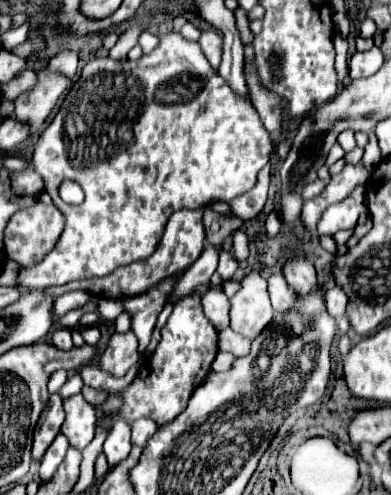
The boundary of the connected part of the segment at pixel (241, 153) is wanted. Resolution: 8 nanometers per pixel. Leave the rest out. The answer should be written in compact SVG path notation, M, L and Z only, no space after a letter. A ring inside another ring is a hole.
M170 32L160 36L160 46L152 54L136 62L116 62L112 58L90 60L82 68L80 78L72 84L66 106L60 108L50 126L40 134L32 154L32 168L42 176L44 188L48 188L46 192L64 212L66 228L54 250L42 262L20 270L20 284L46 288L72 280L96 278L136 258L148 258L160 242L172 212L206 206L214 200L232 202L236 196L256 186L256 176L270 160L272 152L272 138L260 122L252 102L230 90L228 82L224 82L204 58L198 42L188 42L180 34ZM86 104L88 110L84 120L80 112L84 112ZM82 144L90 146L90 152L82 152ZM64 180L82 186L86 196L82 204L70 206L60 198L58 188Z

